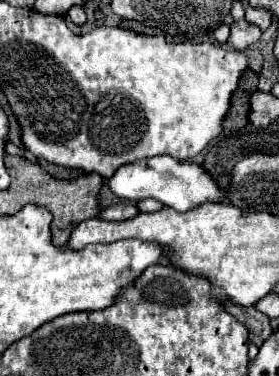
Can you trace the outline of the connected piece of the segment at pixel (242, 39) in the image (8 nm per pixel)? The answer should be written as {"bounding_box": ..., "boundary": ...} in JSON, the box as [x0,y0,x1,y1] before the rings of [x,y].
{"bounding_box":[227,19,261,51],"boundary":[[[241,19],[239,23],[233,23],[233,25],[231,25],[231,35],[229,35],[229,39],[227,39],[227,45],[229,45],[231,49],[245,51],[245,49],[251,47],[253,43],[257,43],[259,37],[261,37],[261,31],[259,31],[255,25],[251,25],[251,23],[247,23],[245,19]]]}

